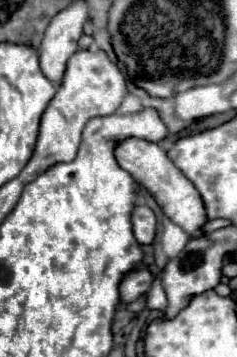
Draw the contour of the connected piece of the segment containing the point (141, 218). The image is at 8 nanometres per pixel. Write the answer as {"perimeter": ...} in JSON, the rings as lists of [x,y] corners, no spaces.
{"perimeter":[[[137,206],[133,210],[133,232],[139,244],[151,244],[155,238],[155,228],[157,228],[157,218],[151,208],[147,206]]]}

